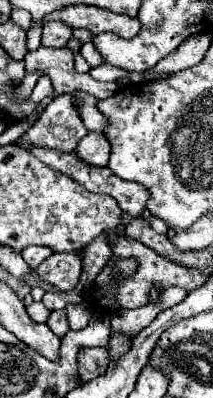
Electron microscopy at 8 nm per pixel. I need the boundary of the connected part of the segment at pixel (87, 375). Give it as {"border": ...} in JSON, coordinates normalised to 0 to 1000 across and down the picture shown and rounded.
{"border":[[[380,874],[362,894],[371,945],[390,960],[418,960],[484,940],[502,925],[502,879],[493,874]]]}

